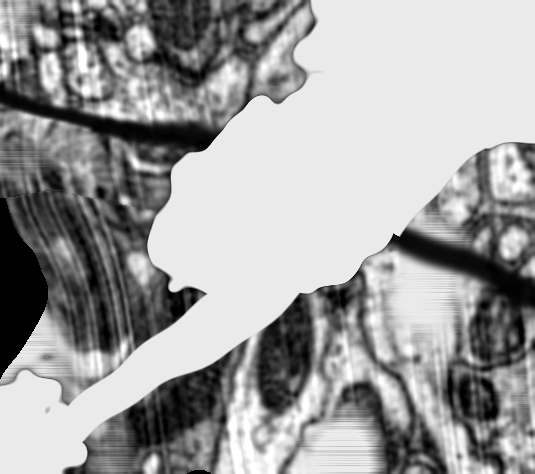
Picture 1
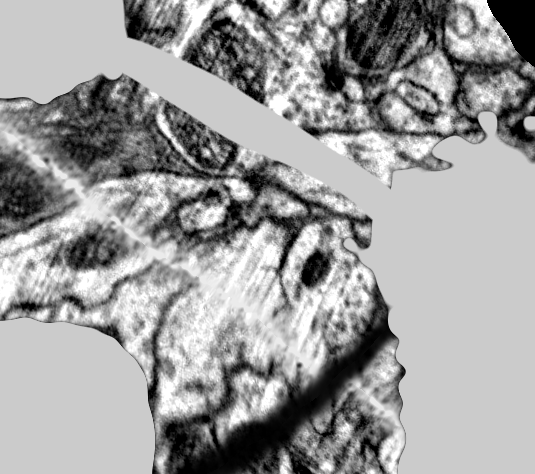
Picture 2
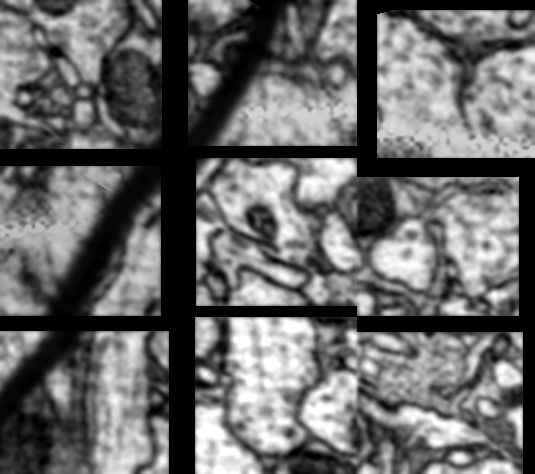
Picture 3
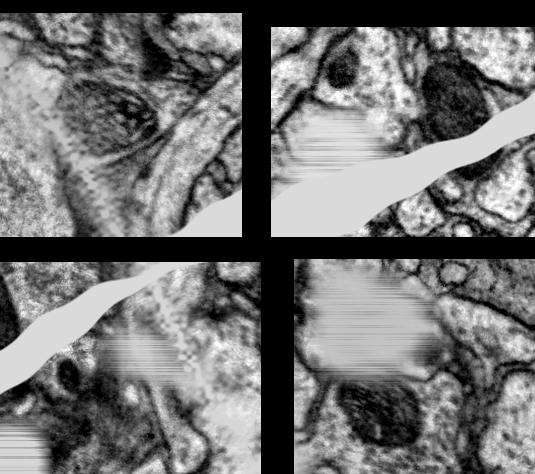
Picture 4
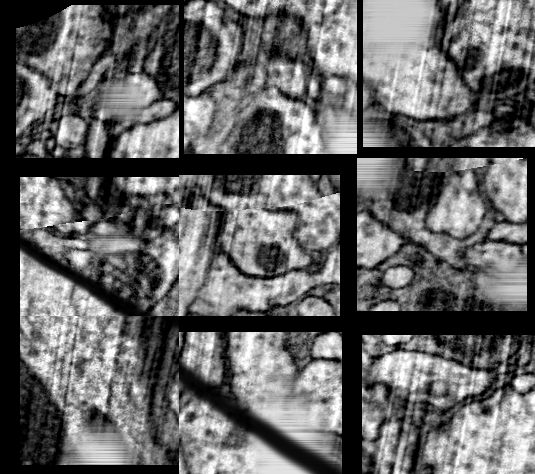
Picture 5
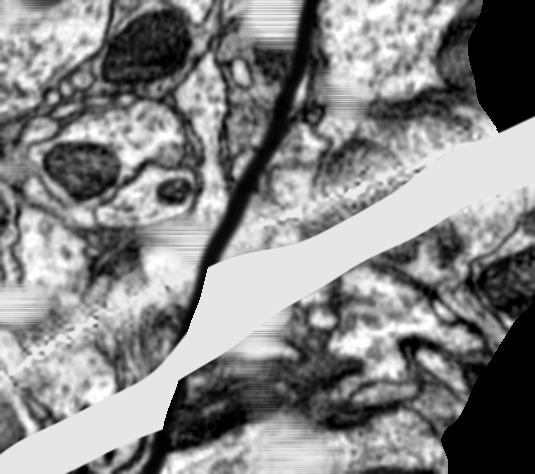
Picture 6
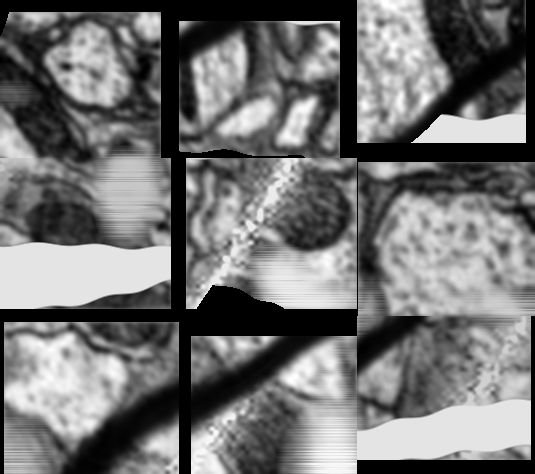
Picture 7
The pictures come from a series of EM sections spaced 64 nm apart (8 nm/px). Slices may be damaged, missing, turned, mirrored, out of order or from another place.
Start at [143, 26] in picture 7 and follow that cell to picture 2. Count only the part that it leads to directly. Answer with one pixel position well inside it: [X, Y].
[335, 11]

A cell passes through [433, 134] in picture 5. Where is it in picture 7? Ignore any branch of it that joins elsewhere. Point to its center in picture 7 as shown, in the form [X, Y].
[277, 435]

